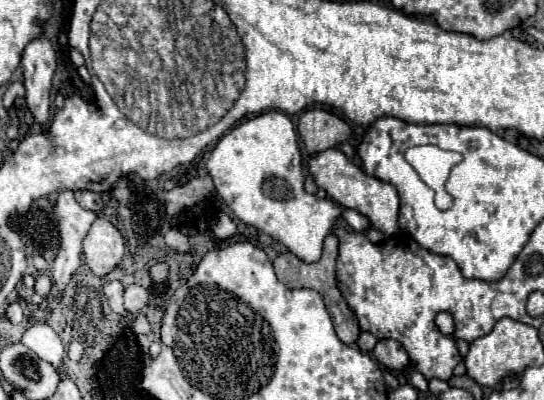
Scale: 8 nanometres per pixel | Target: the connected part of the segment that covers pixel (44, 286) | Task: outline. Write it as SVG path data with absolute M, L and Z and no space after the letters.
M41 274L39 278L37 278L37 282L35 282L35 292L39 294L39 296L47 296L49 292L51 292L51 288L53 288L53 282L51 282L51 278L47 276L47 274Z

